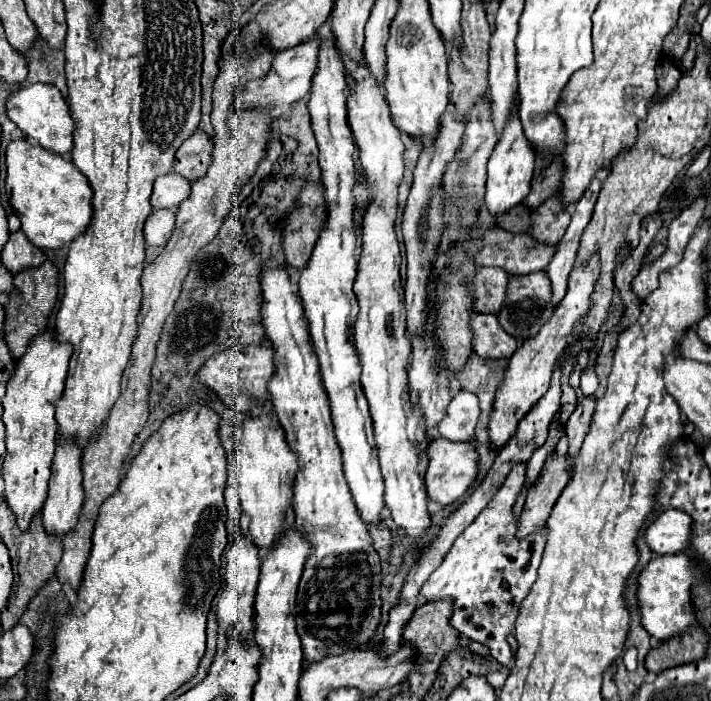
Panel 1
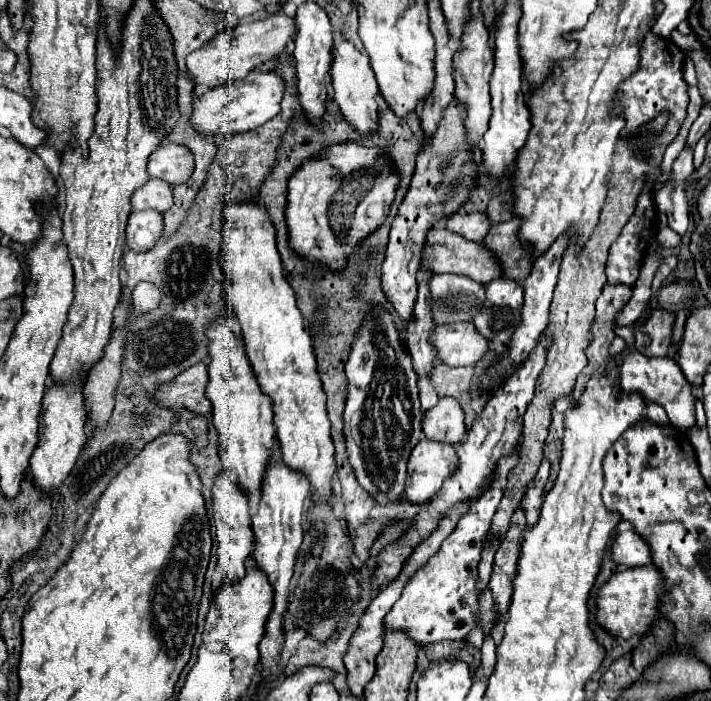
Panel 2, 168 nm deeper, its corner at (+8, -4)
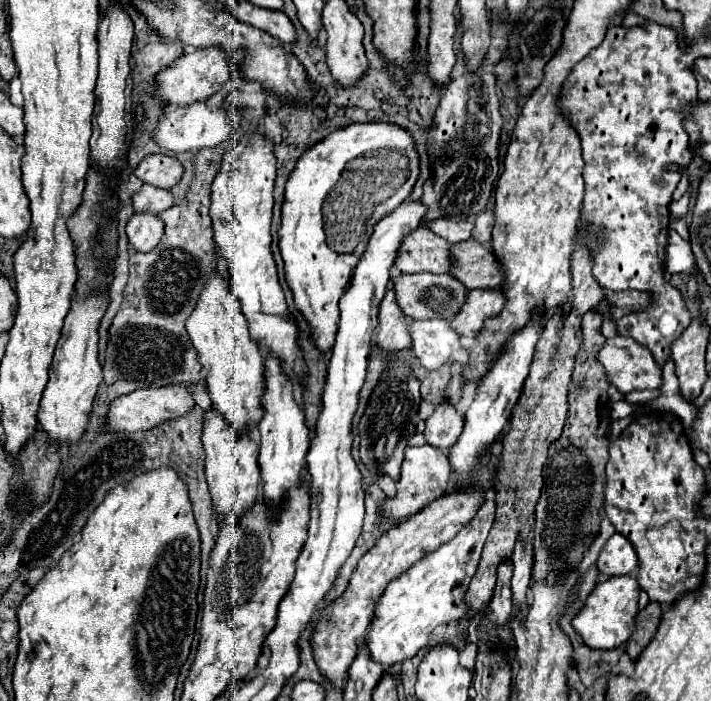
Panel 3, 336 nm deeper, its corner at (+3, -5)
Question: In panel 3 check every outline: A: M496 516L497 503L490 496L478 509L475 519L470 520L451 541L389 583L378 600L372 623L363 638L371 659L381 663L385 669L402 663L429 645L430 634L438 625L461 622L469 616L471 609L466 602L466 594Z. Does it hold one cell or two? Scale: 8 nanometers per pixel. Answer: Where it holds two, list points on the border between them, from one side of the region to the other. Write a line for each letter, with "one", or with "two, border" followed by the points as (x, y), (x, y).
A: one

